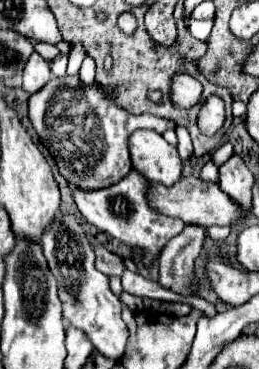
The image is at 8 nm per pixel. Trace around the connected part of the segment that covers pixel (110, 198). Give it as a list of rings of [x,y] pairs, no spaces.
[[[132,169],[122,181],[106,187],[106,189],[98,189],[98,191],[80,191],[80,187],[72,189],[72,197],[78,205],[78,211],[86,217],[88,223],[96,225],[100,231],[120,239],[126,245],[138,245],[144,251],[144,265],[150,265],[154,255],[158,255],[162,251],[162,247],[182,231],[184,223],[180,219],[174,217],[166,217],[156,213],[154,209],[148,207],[146,201],[146,179]]]

